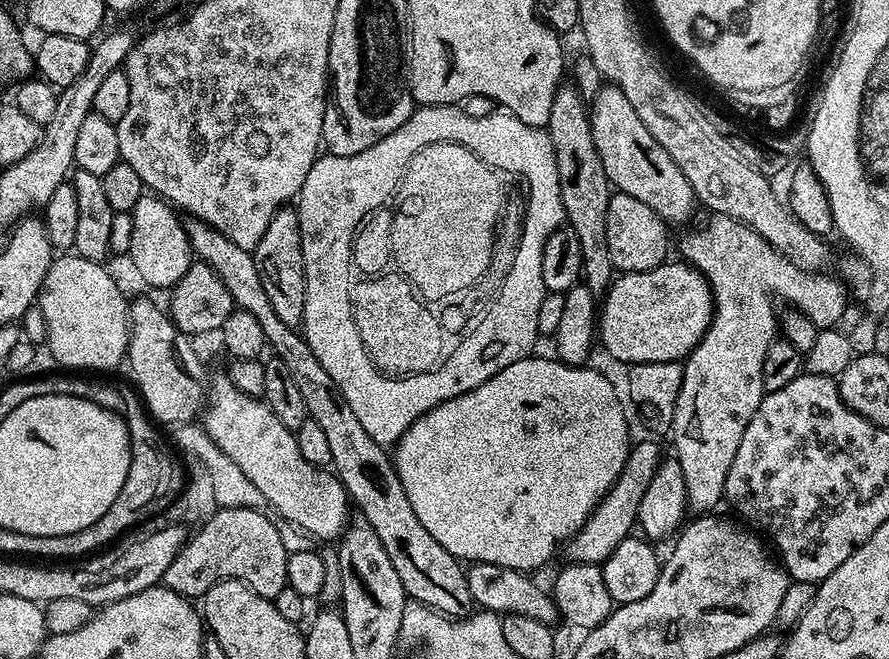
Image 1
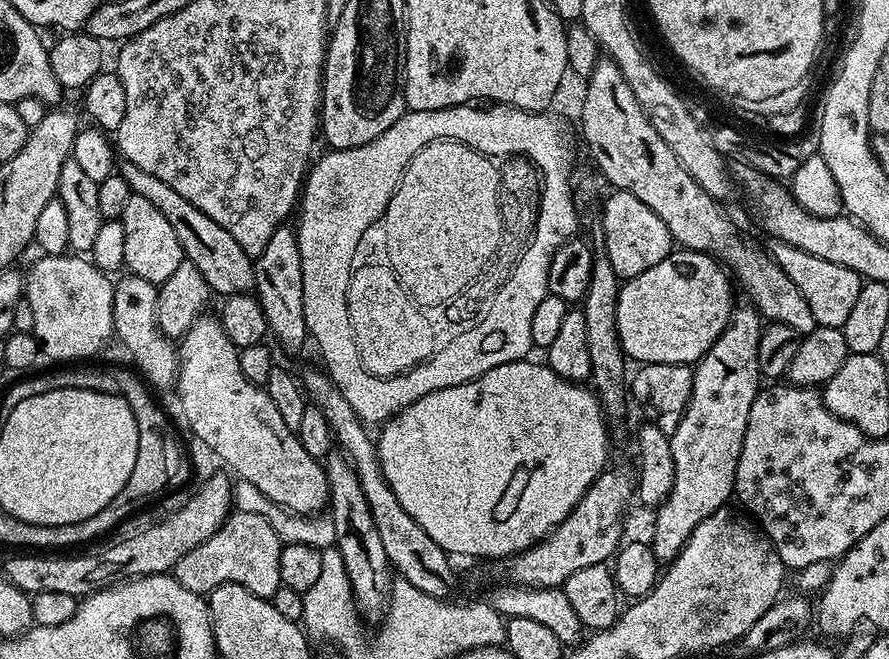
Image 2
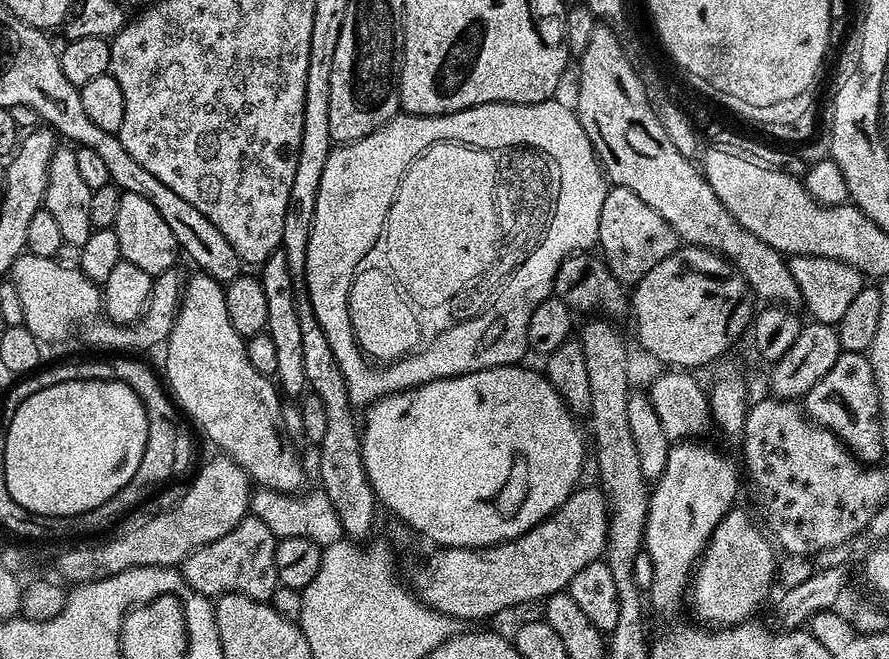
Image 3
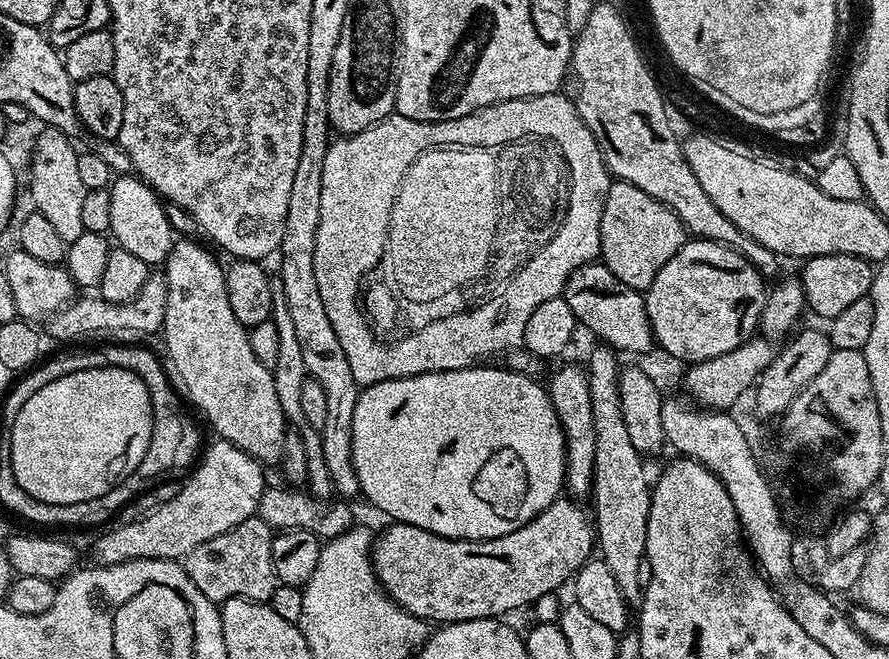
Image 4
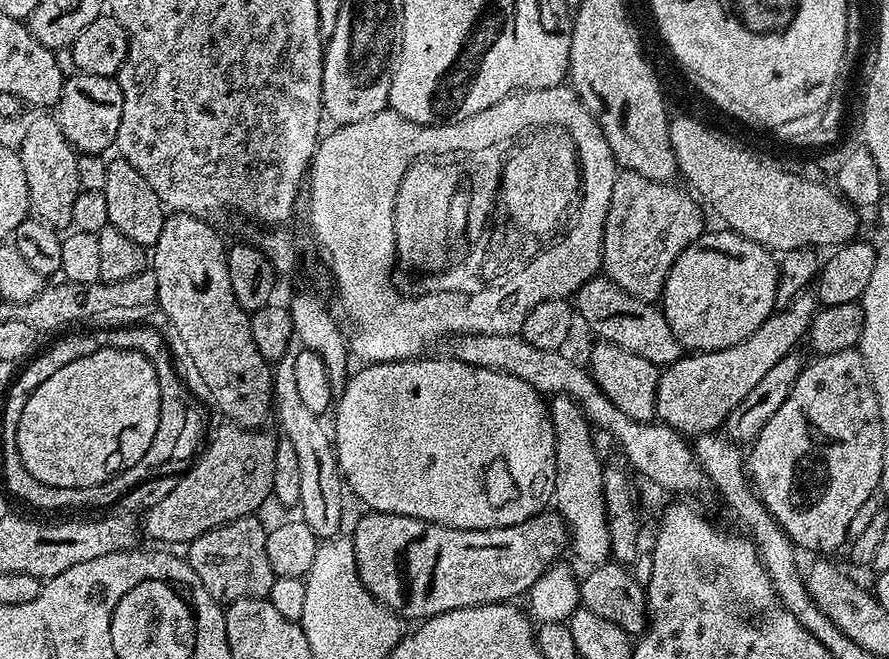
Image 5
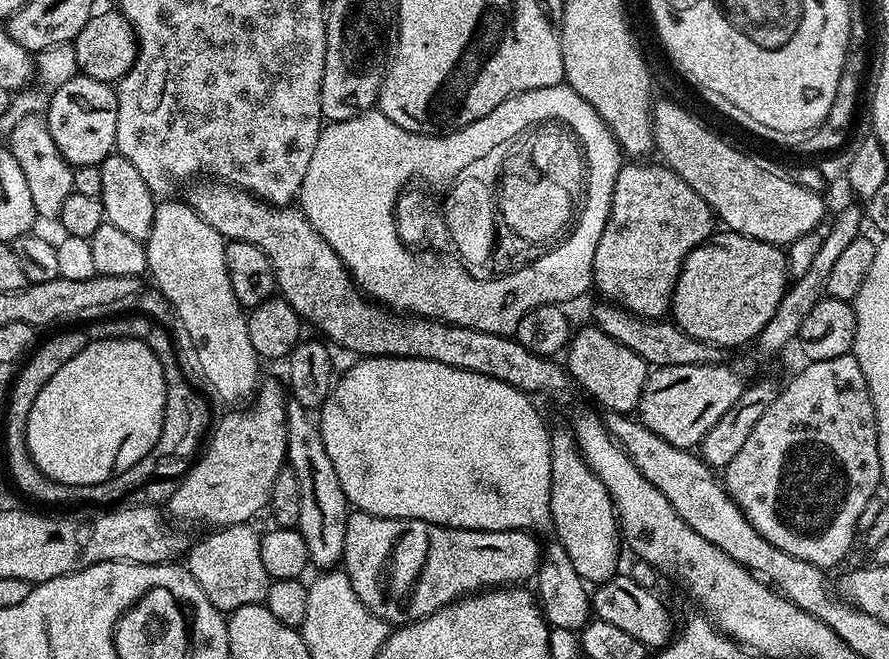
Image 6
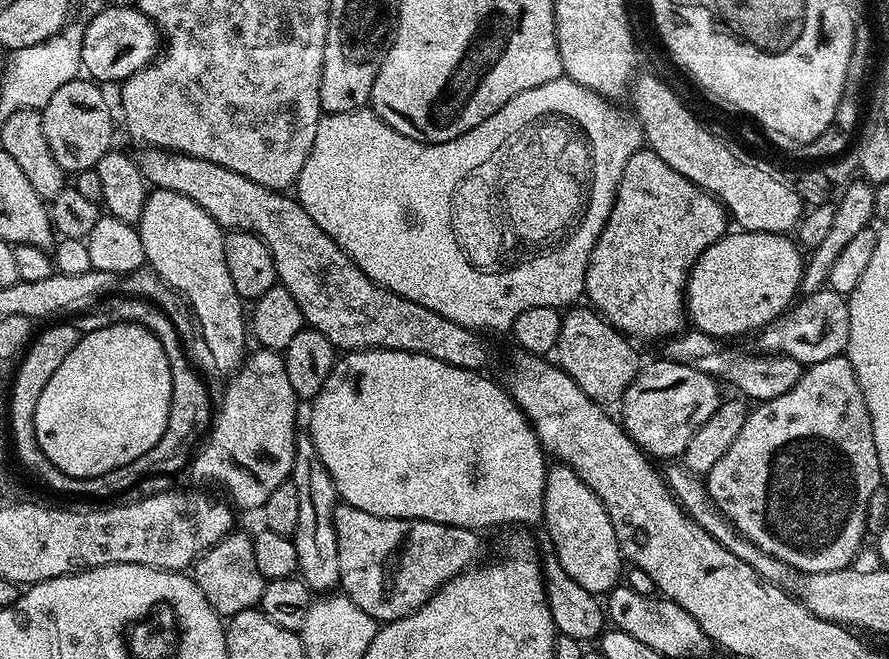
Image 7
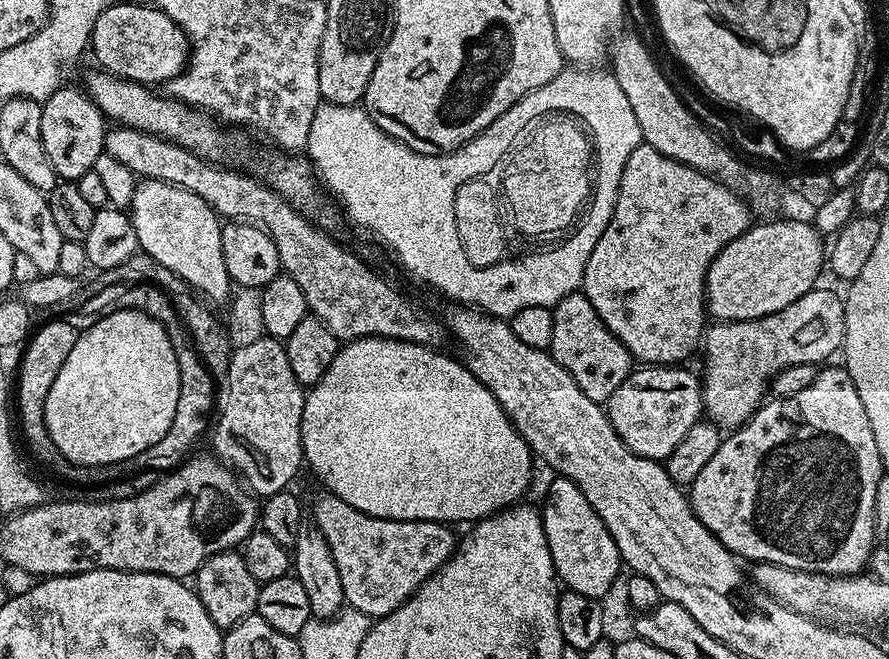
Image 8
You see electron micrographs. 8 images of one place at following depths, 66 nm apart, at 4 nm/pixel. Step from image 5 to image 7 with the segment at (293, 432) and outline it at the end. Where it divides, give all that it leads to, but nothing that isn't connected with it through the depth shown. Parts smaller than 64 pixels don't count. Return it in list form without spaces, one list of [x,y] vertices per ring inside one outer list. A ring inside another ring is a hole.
[[[306,434],[296,437],[296,457],[290,480],[297,488],[299,505],[297,530],[291,535],[298,550],[297,573],[313,594],[331,593],[340,582],[338,534],[334,534],[334,510],[338,493],[330,478],[330,470],[322,466],[322,458],[318,458],[314,442]]]

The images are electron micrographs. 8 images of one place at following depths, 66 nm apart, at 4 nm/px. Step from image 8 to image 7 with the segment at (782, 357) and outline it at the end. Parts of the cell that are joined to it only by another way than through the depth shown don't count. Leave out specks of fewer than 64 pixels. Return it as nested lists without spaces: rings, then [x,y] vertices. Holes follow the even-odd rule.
[[[827,286],[819,292],[807,293],[803,299],[787,314],[762,329],[758,336],[761,346],[764,347],[761,349],[768,354],[793,356],[805,366],[841,355],[847,349],[850,338],[850,310],[847,299]]]

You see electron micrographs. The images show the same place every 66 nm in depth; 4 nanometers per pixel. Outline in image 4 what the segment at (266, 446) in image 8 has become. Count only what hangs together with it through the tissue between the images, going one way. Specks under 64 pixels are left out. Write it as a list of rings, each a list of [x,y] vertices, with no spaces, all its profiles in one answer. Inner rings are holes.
[[[216,438],[213,441],[213,444],[204,452],[204,461],[193,470],[192,477],[188,481],[180,484],[178,494],[174,494],[174,498],[170,498],[170,502],[166,502],[166,506],[158,506],[158,510],[154,510],[154,514],[150,514],[138,522],[117,523],[116,528],[109,527],[104,530],[109,530],[109,532],[101,531],[99,533],[101,536],[97,538],[96,545],[92,548],[92,556],[96,559],[93,561],[97,565],[121,564],[142,558],[179,561],[187,556],[190,550],[194,550],[194,546],[202,546],[202,542],[210,542],[210,538],[218,538],[218,534],[226,534],[226,530],[246,522],[246,518],[257,515],[260,499],[266,489],[265,465],[246,450],[234,446],[228,440]]]

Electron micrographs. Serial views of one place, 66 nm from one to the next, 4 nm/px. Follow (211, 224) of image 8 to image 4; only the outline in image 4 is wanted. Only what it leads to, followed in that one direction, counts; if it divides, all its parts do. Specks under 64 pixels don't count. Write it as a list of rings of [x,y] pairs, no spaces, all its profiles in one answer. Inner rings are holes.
[[[180,238],[173,243],[172,249],[170,250],[170,254],[168,255],[167,260],[164,261],[162,265],[162,275],[164,278],[164,281],[166,282],[166,310],[164,311],[164,327],[162,329],[162,337],[164,336],[164,344],[166,347],[168,347],[168,356],[167,359],[170,361],[172,359],[172,364],[174,367],[176,367],[176,372],[178,375],[180,375],[180,380],[182,383],[184,383],[183,391],[186,393],[188,391],[188,396],[190,399],[193,400],[194,403],[197,404],[198,407],[201,408],[202,411],[204,411],[204,416],[206,419],[209,420],[210,423],[212,423],[212,428],[214,431],[216,431],[215,435],[219,437],[219,439],[222,440],[228,440],[231,444],[234,446],[238,446],[242,450],[246,450],[248,453],[250,453],[251,456],[253,456],[256,460],[263,462],[265,465],[271,466],[275,465],[277,461],[279,461],[280,455],[283,452],[283,438],[284,438],[284,432],[286,429],[286,421],[284,419],[284,415],[282,414],[282,406],[278,406],[278,394],[274,390],[274,378],[272,377],[272,369],[267,368],[266,366],[262,366],[262,362],[258,362],[258,358],[254,358],[254,350],[250,350],[250,338],[248,337],[249,329],[244,328],[242,326],[242,322],[238,322],[238,318],[234,318],[234,310],[230,310],[230,298],[226,298],[226,278],[224,277],[226,268],[225,265],[222,263],[219,264],[218,261],[215,260],[214,257],[211,256],[210,253],[207,252],[206,249],[203,248],[200,244],[195,244],[197,241],[192,238]]]

